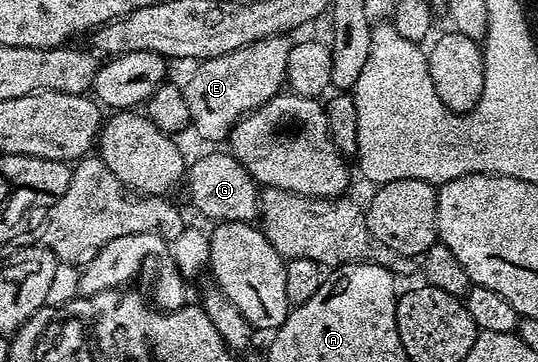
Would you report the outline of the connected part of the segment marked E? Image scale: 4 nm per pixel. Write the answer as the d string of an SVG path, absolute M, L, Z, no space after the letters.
M287 36L262 38L248 46L237 48L225 56L204 58L182 87L185 104L189 104L191 126L207 142L219 144L228 137L231 127L259 106L275 97L287 82L286 65L292 39Z

